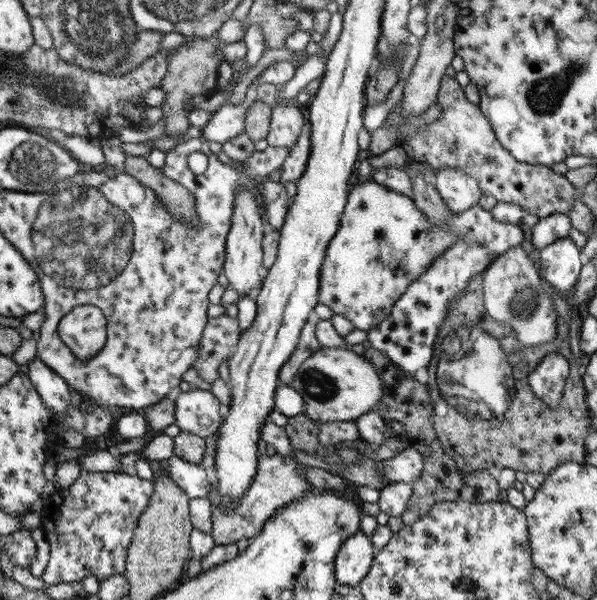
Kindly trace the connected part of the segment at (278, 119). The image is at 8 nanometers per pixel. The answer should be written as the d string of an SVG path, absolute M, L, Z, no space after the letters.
M274 105L271 108L271 125L266 141L270 146L290 149L298 141L305 122L303 107Z

